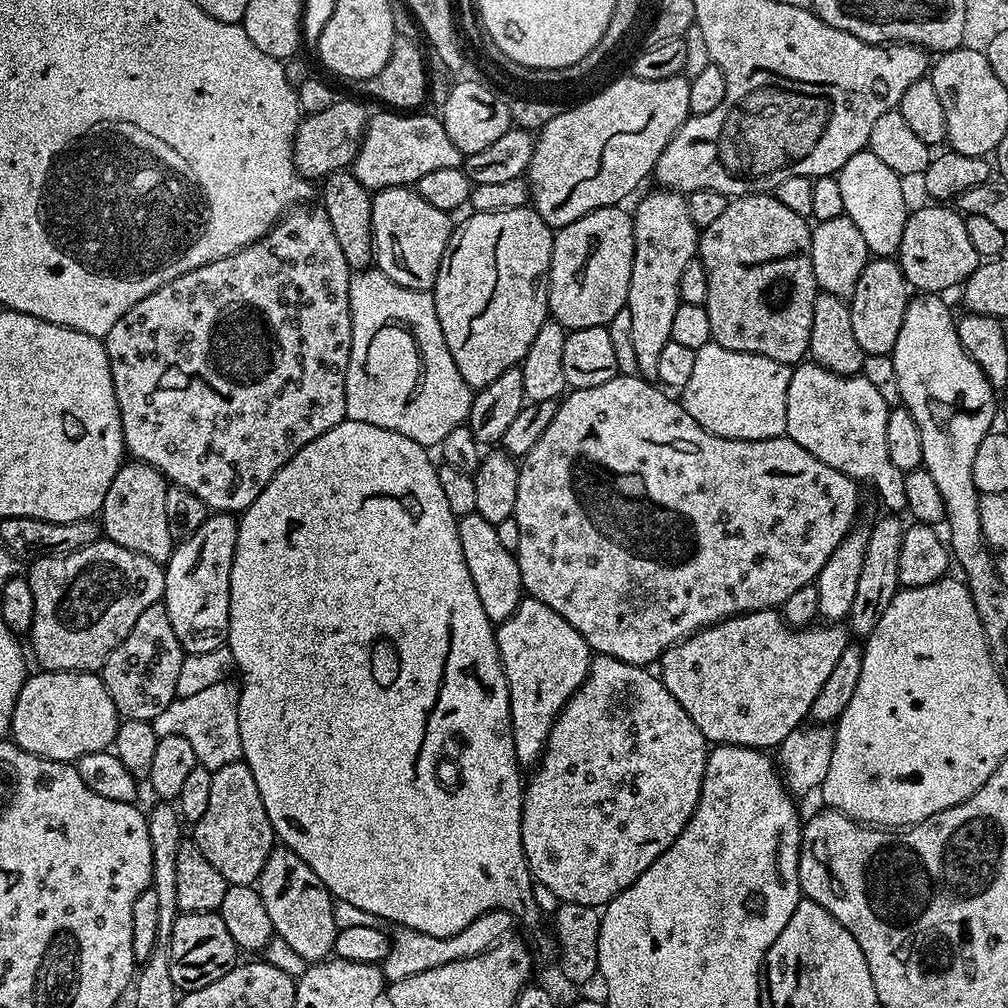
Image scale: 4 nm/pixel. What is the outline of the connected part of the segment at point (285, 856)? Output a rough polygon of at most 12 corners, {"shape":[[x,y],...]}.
{"shape":[[273,847],[258,889],[272,931],[309,962],[333,955],[334,897]]}

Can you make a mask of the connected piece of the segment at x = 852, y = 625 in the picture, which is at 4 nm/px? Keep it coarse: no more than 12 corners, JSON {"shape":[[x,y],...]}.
{"shape":[[905,521],[867,529],[862,575],[846,620],[867,638],[898,589]]}

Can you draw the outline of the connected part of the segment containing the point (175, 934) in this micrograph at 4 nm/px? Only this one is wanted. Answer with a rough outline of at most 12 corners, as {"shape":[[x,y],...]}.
{"shape":[[180,912],[170,978],[181,993],[218,982],[238,947],[215,912]]}

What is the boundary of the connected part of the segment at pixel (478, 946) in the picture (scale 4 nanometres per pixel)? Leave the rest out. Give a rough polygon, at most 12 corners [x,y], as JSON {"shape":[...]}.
{"shape":[[507,908],[446,938],[397,927],[385,981],[482,954],[509,935]]}

